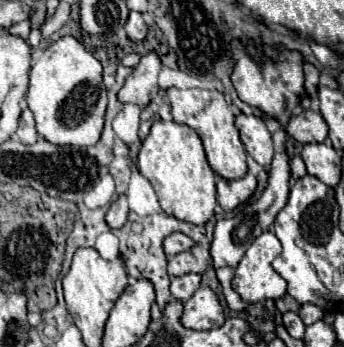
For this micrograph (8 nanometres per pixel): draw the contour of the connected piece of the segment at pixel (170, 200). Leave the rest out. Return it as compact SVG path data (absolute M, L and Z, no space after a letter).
M162 119L154 121L138 153L138 171L152 183L160 207L168 215L194 225L204 225L214 217L216 173L206 161L206 153L202 149L198 133L188 125Z

